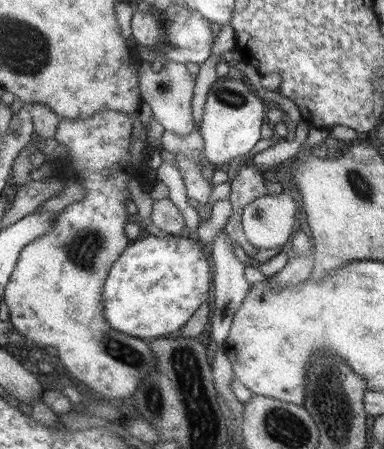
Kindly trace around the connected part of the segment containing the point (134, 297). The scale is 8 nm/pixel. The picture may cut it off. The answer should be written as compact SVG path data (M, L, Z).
M143 235L122 251L106 277L103 286L105 321L114 330L145 342L176 332L209 301L208 292L211 292L212 282L211 265L206 248L198 242L180 236L168 236L162 239Z

